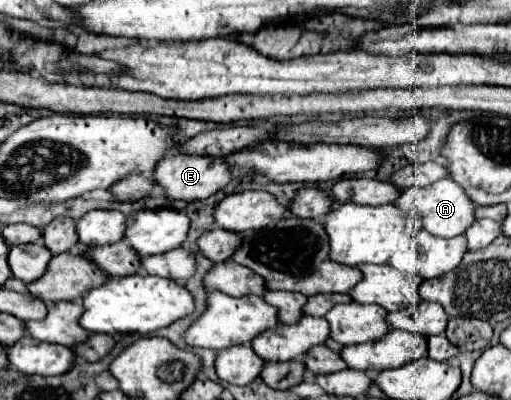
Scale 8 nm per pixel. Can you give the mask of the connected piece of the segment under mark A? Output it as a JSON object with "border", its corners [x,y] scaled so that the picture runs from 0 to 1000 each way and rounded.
{"border":[[[867,445],[836,470],[796,470],[789,475],[789,490],[773,500],[773,515],[793,525],[800,540],[820,535],[828,570],[863,595],[910,585],[910,575],[930,555],[930,510],[918,500],[910,475],[886,445]]]}

